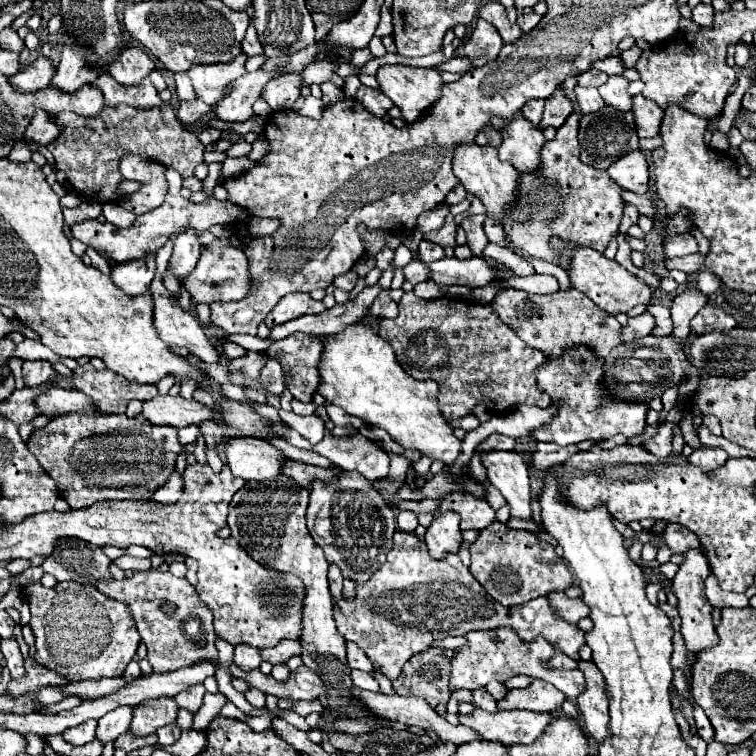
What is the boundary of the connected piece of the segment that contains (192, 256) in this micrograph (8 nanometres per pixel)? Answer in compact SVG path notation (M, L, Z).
M185 229L181 235L175 237L175 247L173 247L173 257L169 259L169 265L175 271L175 277L181 281L189 275L189 271L195 269L197 259L201 257L201 251L205 245L199 241L197 229Z

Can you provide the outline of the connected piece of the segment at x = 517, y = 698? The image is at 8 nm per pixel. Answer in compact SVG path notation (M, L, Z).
M533 679L527 689L513 689L501 701L497 701L499 709L531 709L535 712L551 712L561 706L565 695L557 691L550 683L543 679Z

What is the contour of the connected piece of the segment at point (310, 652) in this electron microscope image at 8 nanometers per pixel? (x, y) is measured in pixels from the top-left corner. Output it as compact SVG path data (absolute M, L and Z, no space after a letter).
M279 475L277 479L265 483L247 481L231 499L227 523L231 529L231 537L239 541L239 545L247 551L251 559L255 559L267 569L301 577L301 581L305 583L303 629L299 637L303 647L301 659L323 679L329 689L335 689L335 693L329 693L329 697L347 699L349 687L353 685L349 679L351 667L345 659L345 639L337 633L333 621L333 597L327 585L329 563L305 525L307 503L309 489L299 487L287 475Z

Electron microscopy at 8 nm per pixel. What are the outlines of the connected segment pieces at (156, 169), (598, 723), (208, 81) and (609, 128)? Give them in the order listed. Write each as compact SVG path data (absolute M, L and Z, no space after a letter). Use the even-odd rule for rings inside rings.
M125 155L121 159L121 173L129 181L141 181L145 183L137 193L125 195L117 203L125 209L133 211L135 215L143 215L145 211L151 211L159 207L167 195L167 183L165 183L165 167L159 163L153 163L149 159L141 159L137 155Z
M579 661L579 669L585 675L587 689L577 697L577 707L583 715L587 735L603 743L609 737L609 701L605 695L605 681L601 671L597 671L597 665L591 661Z
M241 53L237 59L227 63L213 63L205 67L191 67L187 77L195 87L195 95L203 99L207 105L215 105L221 95L225 95L231 81L239 79L245 73L245 59L247 55Z
M605 105L603 109L583 115L579 127L579 143L581 143L581 161L593 167L607 169L621 155L639 149L639 137L635 131L635 115L633 111L617 111L615 107Z

